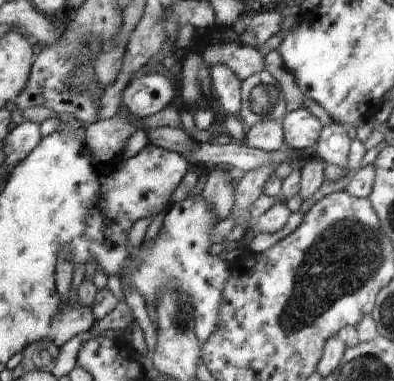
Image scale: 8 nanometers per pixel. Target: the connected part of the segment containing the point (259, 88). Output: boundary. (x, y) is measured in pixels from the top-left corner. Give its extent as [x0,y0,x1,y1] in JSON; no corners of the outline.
[238,70,286,129]

